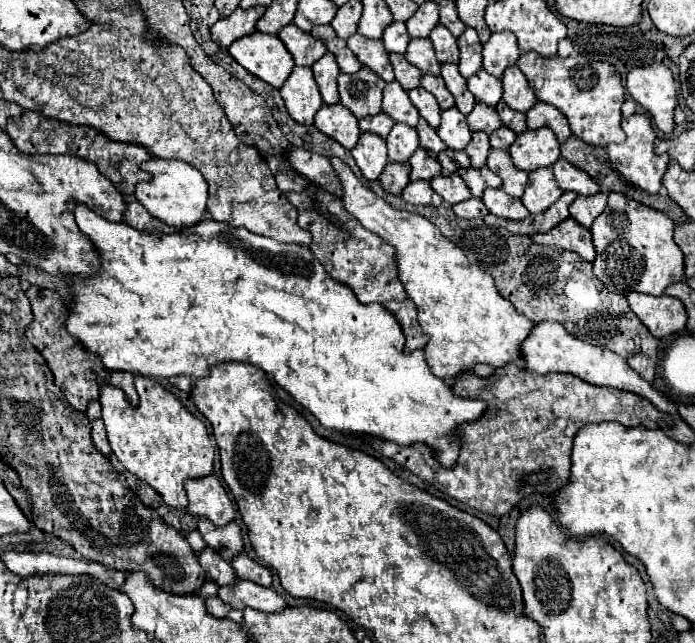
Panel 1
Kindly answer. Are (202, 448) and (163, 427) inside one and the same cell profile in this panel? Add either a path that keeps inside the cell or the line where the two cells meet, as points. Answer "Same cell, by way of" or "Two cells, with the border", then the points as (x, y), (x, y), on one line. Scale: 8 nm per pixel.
Same cell, by way of (186, 432)

